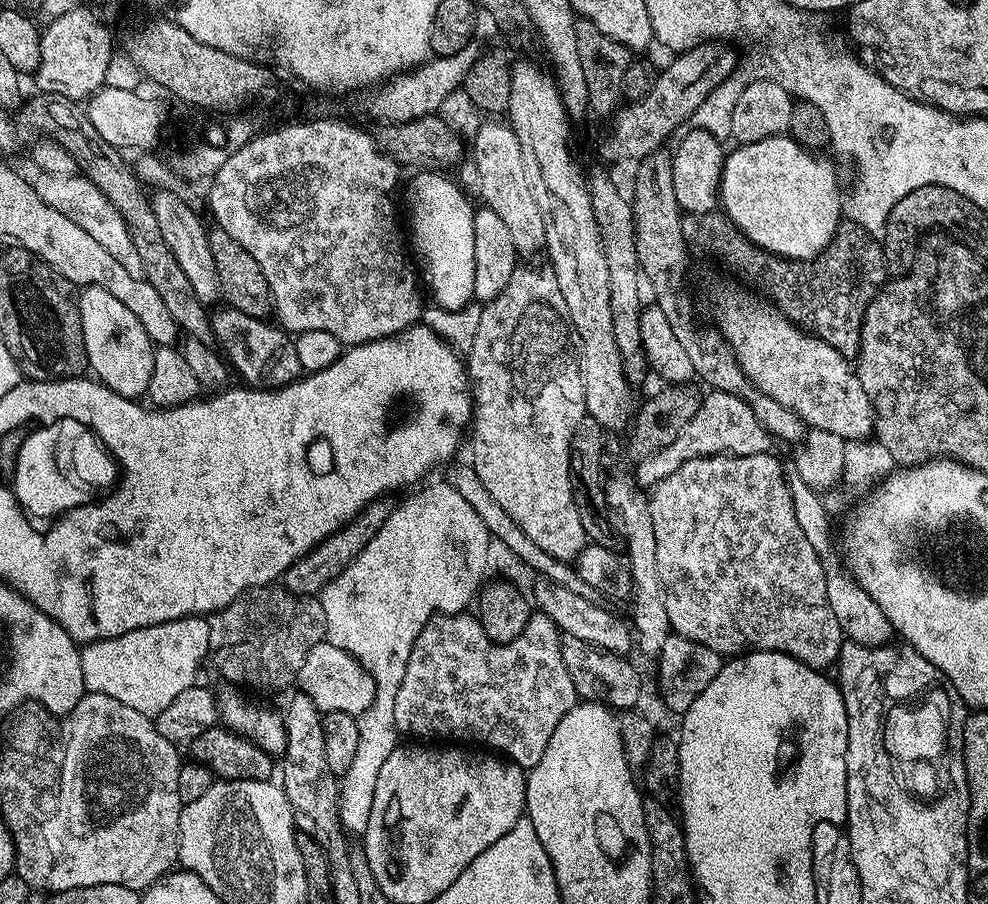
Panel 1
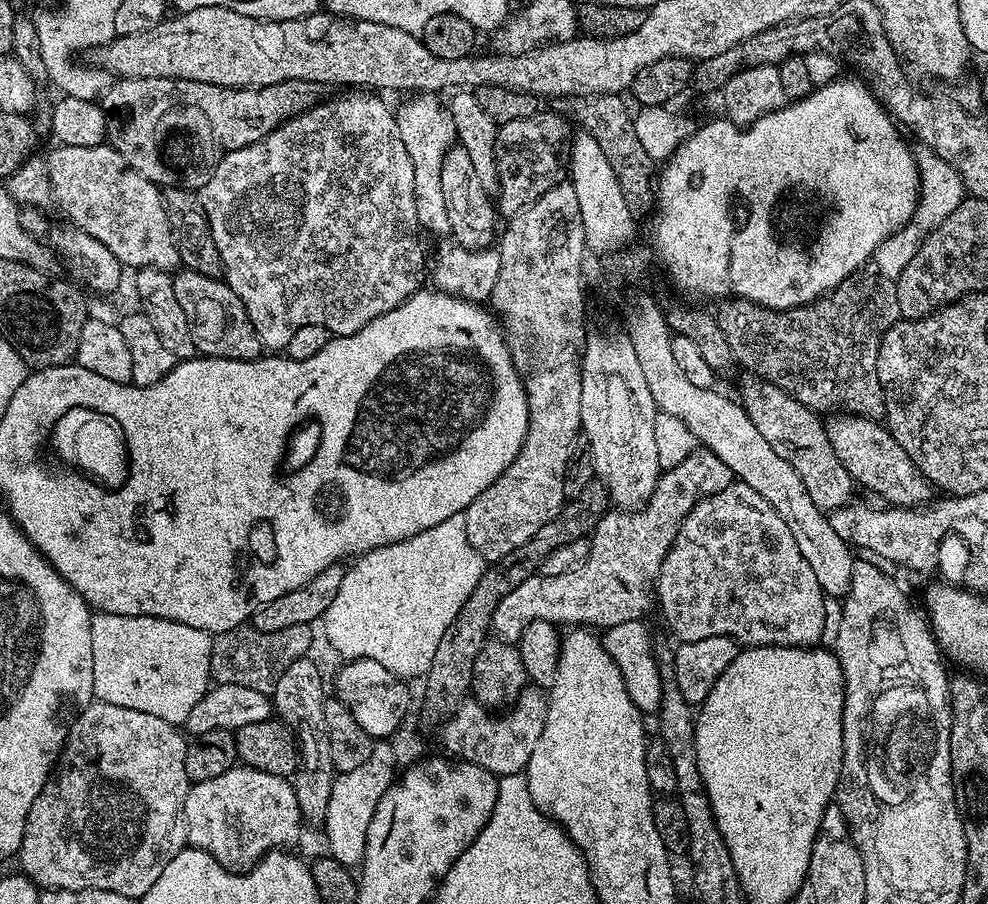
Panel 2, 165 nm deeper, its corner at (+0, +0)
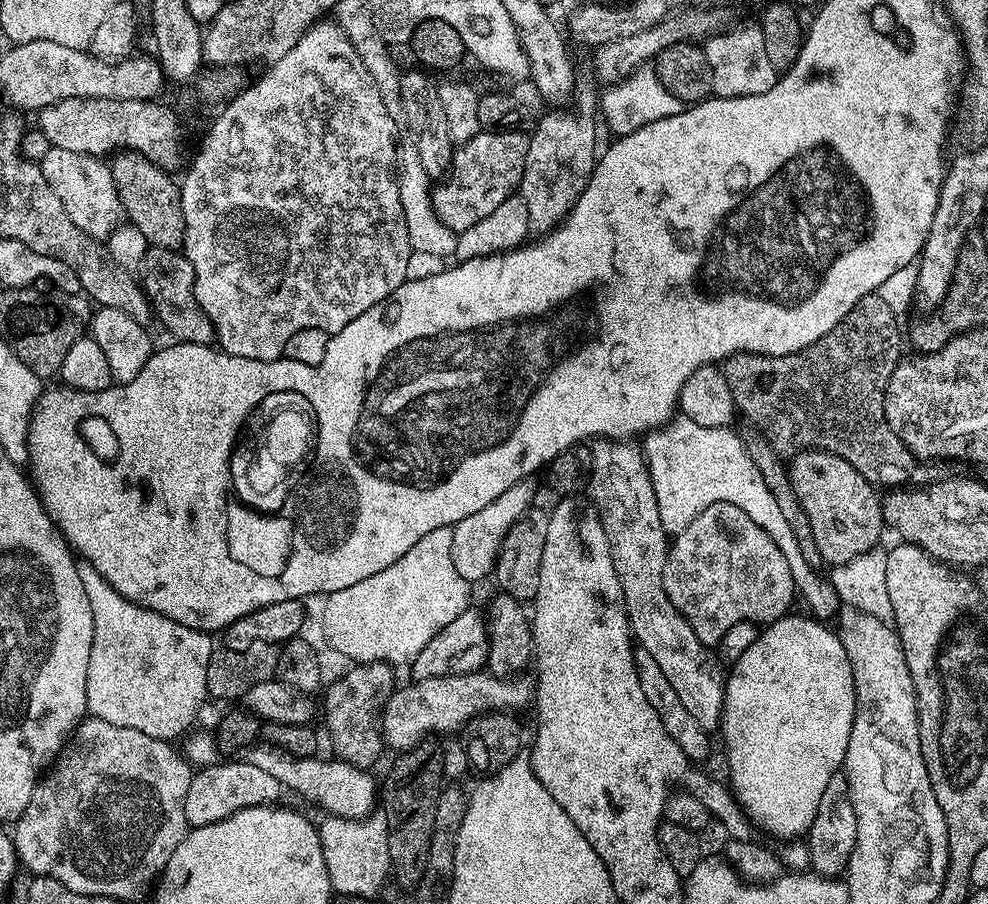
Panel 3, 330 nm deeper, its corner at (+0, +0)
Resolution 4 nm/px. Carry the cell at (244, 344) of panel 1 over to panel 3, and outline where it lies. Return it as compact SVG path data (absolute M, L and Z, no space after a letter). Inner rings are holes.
M149 247L144 255L144 263L138 272L142 287L148 294L153 313L158 314L158 320L173 332L175 339L181 344L212 344L216 331L206 318L202 306L198 306L194 294L194 268L184 257L183 251L174 248Z

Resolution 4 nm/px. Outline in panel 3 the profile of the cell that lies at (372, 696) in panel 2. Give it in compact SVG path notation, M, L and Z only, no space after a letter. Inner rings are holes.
M487 670L479 672L467 672L457 676L443 676L442 678L426 678L409 683L409 688L397 687L389 695L384 704L384 711L380 717L380 731L384 737L384 743L389 749L396 748L397 753L409 752L417 744L425 743L431 732L456 732L470 723L476 716L482 716L485 712L503 712L505 710L516 710L512 708L524 708L533 703L534 684L527 675L520 674L515 678L501 678L492 675Z

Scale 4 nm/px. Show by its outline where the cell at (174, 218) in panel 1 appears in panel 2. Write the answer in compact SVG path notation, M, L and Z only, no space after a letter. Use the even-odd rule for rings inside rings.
M107 143L94 146L66 146L61 144L53 147L53 152L46 156L48 161L48 177L52 183L52 195L55 203L60 203L62 211L68 215L67 219L86 234L96 238L114 257L132 270L141 268L163 268L172 270L180 264L180 255L168 225L168 215L164 209L164 197L161 189L152 181L147 180L138 170L134 170Z

